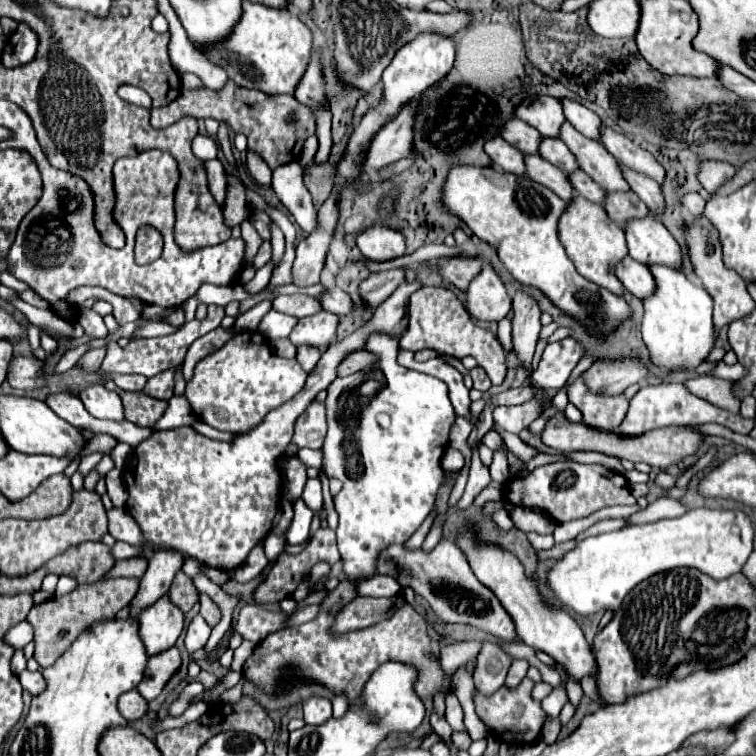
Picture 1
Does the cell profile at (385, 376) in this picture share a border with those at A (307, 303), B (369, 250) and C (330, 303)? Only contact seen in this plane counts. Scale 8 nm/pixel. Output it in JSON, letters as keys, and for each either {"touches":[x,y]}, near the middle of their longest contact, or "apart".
{"A":"apart","B":"apart","C":"apart"}

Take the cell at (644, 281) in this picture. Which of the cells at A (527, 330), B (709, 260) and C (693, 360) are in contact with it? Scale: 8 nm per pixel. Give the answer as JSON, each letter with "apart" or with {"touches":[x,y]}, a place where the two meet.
{"A":"apart","B":"apart","C":{"touches":[654,280]}}

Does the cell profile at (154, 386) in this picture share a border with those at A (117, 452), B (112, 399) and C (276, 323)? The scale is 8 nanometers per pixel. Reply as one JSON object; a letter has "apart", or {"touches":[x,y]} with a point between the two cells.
{"A":"apart","B":"apart","C":"apart"}

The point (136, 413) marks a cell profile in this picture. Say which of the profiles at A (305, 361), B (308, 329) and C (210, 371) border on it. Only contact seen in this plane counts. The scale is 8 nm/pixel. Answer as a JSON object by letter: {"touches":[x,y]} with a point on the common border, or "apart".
{"A":"apart","B":"apart","C":"apart"}

